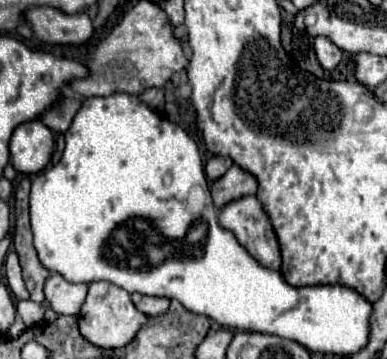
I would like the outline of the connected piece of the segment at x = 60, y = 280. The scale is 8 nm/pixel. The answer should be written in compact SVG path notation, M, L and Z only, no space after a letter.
M52 273L46 279L44 295L46 295L50 307L58 315L74 315L76 317L84 303L86 289L88 289L86 283L70 283L60 273Z

